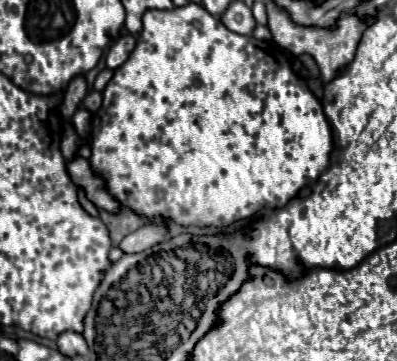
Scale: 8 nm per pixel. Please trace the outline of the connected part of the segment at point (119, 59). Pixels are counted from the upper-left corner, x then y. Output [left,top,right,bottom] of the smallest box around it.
[106,34,135,70]

